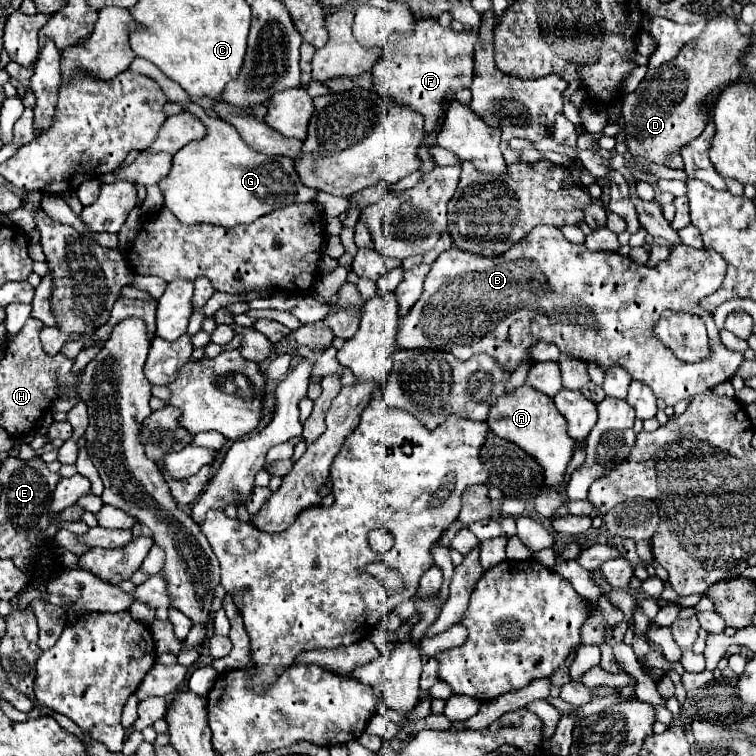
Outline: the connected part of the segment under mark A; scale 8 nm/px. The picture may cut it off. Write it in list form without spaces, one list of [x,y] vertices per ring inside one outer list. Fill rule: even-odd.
[[[522,385],[512,395],[502,395],[492,405],[486,423],[488,423],[490,431],[494,431],[502,439],[516,443],[520,449],[530,453],[530,457],[534,457],[542,465],[544,489],[554,489],[554,491],[542,491],[534,499],[534,503],[536,503],[536,511],[540,517],[554,519],[558,507],[562,505],[560,487],[562,487],[562,481],[566,475],[566,467],[572,461],[576,441],[570,439],[570,435],[566,433],[566,419],[558,413],[552,399],[538,393],[536,389],[532,389],[528,385]]]

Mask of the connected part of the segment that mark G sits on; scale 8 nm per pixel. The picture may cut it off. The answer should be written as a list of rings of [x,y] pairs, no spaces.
[[[136,57],[129,70],[152,78],[164,89],[170,101],[182,103],[184,109],[198,115],[206,125],[206,137],[180,149],[172,159],[170,173],[162,183],[158,183],[164,195],[164,207],[170,209],[178,221],[184,221],[184,225],[210,223],[220,227],[234,227],[238,223],[252,223],[276,209],[294,203],[306,203],[316,197],[316,189],[308,189],[300,183],[298,173],[294,171],[294,161],[280,155],[262,155],[250,149],[232,125],[218,117],[208,117],[200,105],[188,99],[188,93],[176,81],[168,79],[150,61]]]

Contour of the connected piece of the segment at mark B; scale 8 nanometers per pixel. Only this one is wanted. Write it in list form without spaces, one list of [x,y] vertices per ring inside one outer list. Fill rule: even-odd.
[[[538,225],[522,241],[512,245],[504,255],[480,257],[468,251],[452,247],[438,255],[424,281],[424,293],[418,303],[402,317],[398,329],[398,347],[406,349],[438,349],[448,351],[454,357],[466,361],[474,355],[486,353],[514,373],[520,361],[530,359],[528,351],[538,341],[556,345],[562,353],[580,359],[584,363],[596,363],[604,371],[620,365],[630,373],[634,381],[646,383],[656,399],[674,407],[676,401],[704,393],[718,383],[730,379],[740,363],[742,353],[728,351],[718,335],[714,319],[698,303],[720,287],[726,273],[726,261],[710,249],[692,249],[688,245],[674,245],[670,259],[660,261],[654,269],[634,263],[630,257],[622,257],[610,251],[588,251],[584,245],[570,243],[560,229]],[[664,309],[690,311],[702,317],[710,337],[710,357],[696,363],[683,363],[673,352],[650,337],[650,329],[660,319]]]

